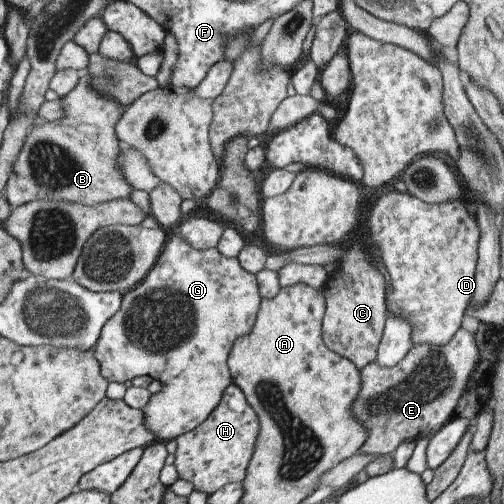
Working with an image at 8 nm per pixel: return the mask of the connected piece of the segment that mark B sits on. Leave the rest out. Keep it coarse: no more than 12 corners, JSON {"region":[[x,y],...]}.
{"region":[[83,76],[37,121],[6,184],[12,209],[129,198],[125,106]]}

